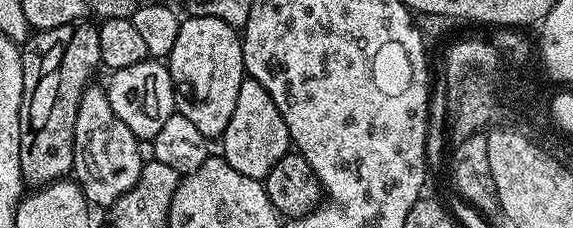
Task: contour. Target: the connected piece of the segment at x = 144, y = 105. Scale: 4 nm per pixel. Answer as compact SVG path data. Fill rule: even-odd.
M148 60L133 64L133 68L121 68L110 75L111 83L105 86L113 112L125 120L129 132L133 132L140 140L154 140L165 125L165 120L176 113L175 85L170 69L163 65L162 61Z

